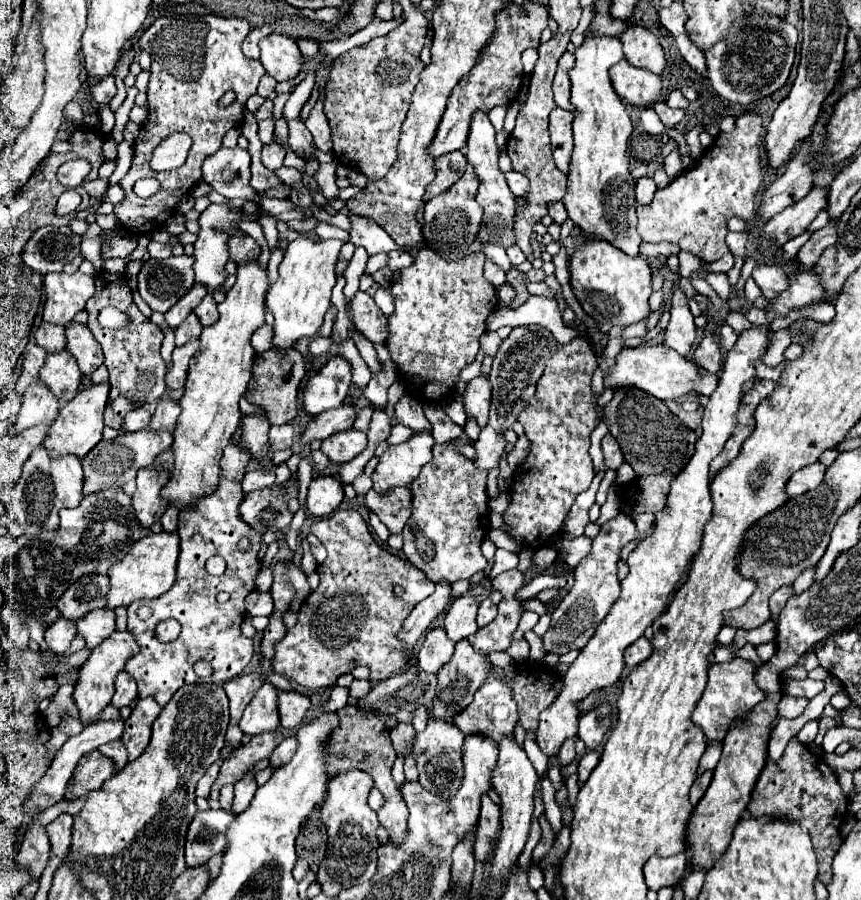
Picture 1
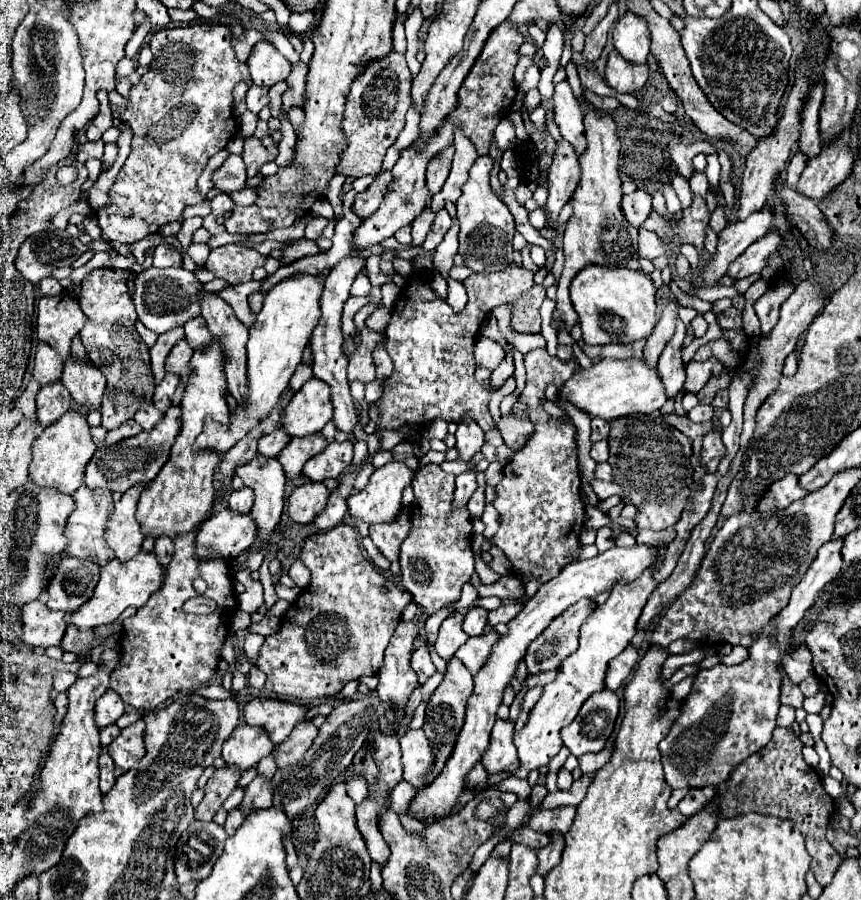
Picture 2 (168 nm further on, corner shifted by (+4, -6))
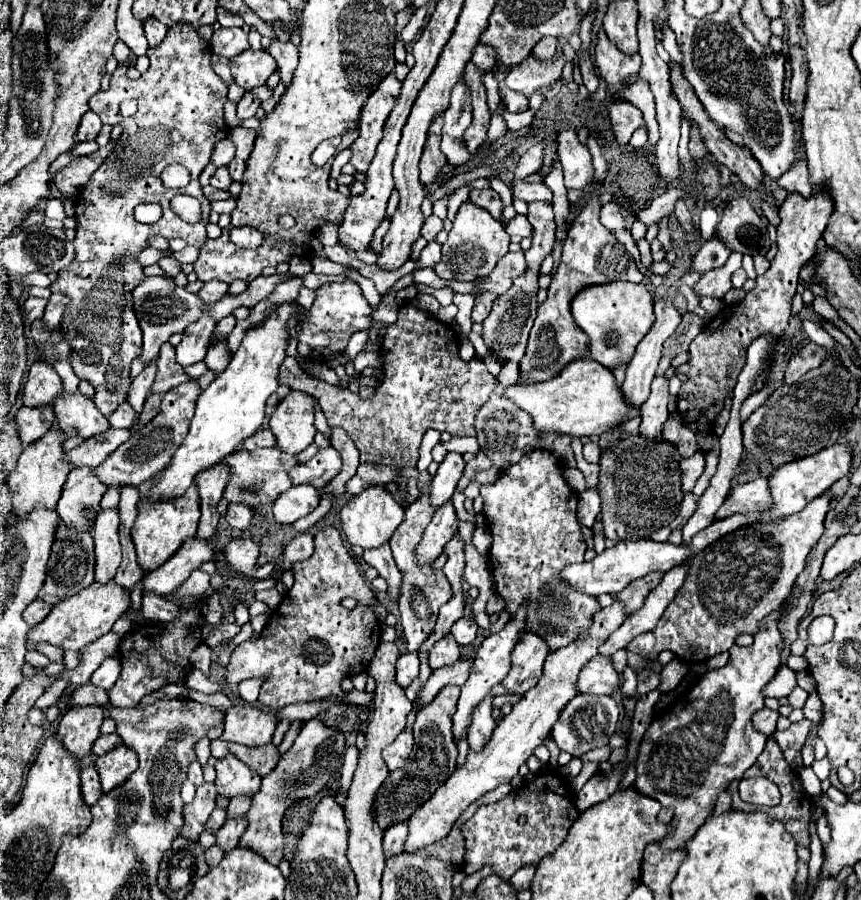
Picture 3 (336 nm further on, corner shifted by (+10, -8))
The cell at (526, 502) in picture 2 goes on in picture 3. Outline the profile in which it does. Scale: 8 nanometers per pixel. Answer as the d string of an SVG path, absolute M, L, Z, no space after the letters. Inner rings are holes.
M533 450L517 464L501 472L497 482L481 486L481 496L485 500L485 520L493 534L489 560L493 564L495 592L505 600L505 612L509 612L509 616L513 618L517 608L525 604L527 616L523 632L535 632L537 636L543 636L543 642L547 644L549 652L555 652L555 648L561 648L563 644L571 644L571 640L575 640L575 636L579 636L579 632L583 632L583 628L591 624L591 616L595 616L601 606L595 596L577 592L575 588L571 588L571 584L567 584L567 580L561 578L561 570L567 564L583 562L587 544L581 536L581 526L575 516L577 494L567 486L559 460L549 450Z

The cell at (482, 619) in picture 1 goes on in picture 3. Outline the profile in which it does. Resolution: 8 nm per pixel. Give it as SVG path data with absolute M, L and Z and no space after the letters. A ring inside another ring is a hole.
M463 616L453 624L451 636L459 646L469 646L477 638L477 630L479 630L477 622L471 616Z

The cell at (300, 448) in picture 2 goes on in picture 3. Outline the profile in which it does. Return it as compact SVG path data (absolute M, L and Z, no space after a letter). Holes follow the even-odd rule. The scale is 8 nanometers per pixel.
M237 448L231 456L227 456L227 460L223 462L229 468L229 482L223 490L223 498L227 500L227 504L241 504L245 502L249 508L257 510L263 506L273 504L273 500L289 490L293 484L287 478L289 470L295 466L295 456L289 456L285 452L281 452L279 448L263 448L263 450L245 450L245 448Z

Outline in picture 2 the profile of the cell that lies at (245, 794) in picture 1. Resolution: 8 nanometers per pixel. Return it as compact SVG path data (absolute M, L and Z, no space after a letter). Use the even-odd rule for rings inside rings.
M237 806L237 808L233 808L233 810L229 812L227 822L225 822L225 830L227 830L227 834L229 834L229 836L231 836L231 834L241 826L243 818L245 818L245 812L243 812L239 806Z

